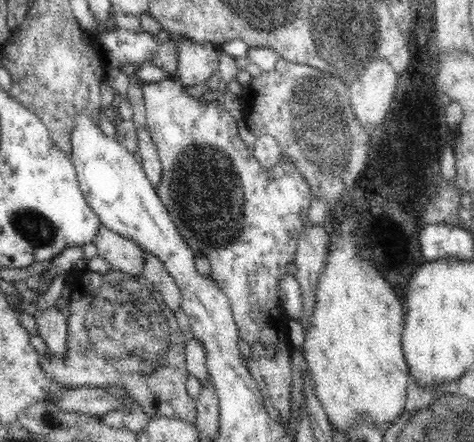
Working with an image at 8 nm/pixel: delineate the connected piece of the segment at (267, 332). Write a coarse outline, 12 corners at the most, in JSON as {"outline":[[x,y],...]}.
{"outline":[[141,84],[157,195],[208,258],[270,419],[293,392],[279,282],[313,200],[222,102]]}

